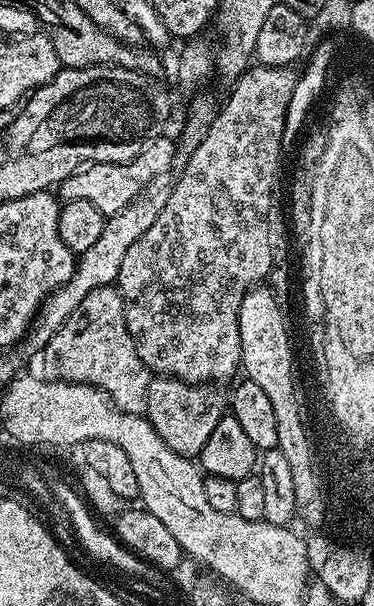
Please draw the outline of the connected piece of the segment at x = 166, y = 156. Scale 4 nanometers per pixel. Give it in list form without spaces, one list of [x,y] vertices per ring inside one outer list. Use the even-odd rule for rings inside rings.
[[[169,137],[154,139],[127,163],[91,163],[57,184],[56,194],[62,201],[88,201],[107,217],[118,215],[129,203],[143,194],[153,179],[158,179],[174,163],[174,143]]]

